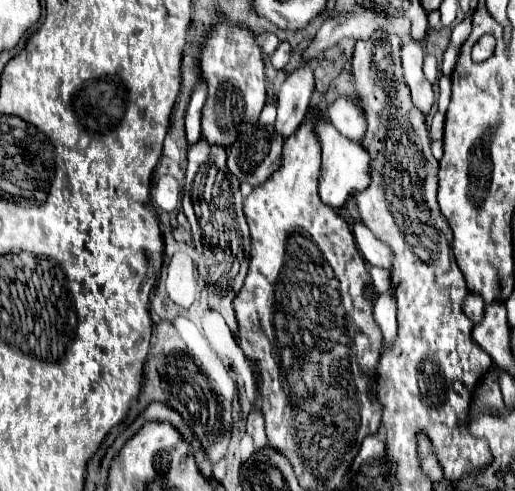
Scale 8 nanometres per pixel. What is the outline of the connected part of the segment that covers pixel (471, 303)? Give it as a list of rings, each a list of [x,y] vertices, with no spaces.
[[[467,293],[467,297],[463,299],[463,313],[473,319],[473,323],[481,323],[481,315],[483,315],[483,299],[477,293]]]

